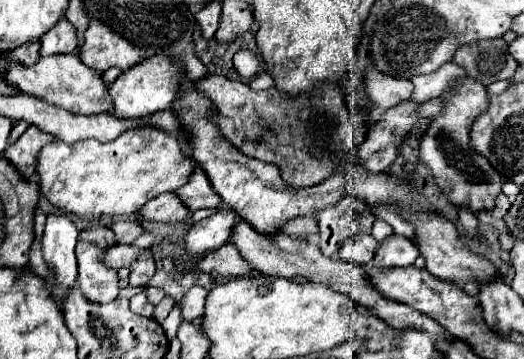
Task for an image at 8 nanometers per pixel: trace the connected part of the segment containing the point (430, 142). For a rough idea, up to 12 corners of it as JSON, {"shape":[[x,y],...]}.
{"shape":[[465,78],[419,144],[419,158],[457,206],[493,208],[505,178],[469,146],[487,110]]}

